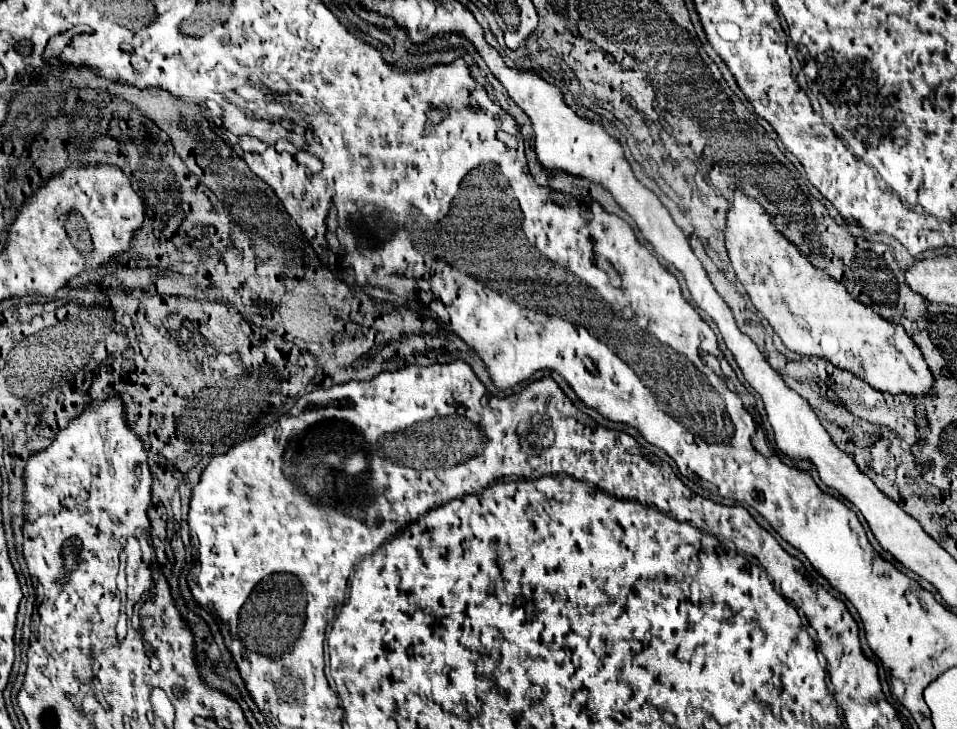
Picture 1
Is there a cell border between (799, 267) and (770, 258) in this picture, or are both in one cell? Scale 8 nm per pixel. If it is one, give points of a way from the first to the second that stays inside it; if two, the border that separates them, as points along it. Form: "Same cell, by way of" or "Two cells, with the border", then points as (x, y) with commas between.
Same cell, by way of (784, 269)

